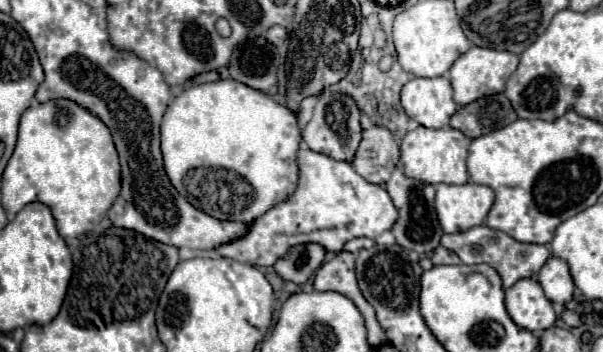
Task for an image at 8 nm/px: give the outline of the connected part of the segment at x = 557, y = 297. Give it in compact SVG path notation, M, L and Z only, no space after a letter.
M551 256L545 264L545 268L541 268L537 280L543 286L545 296L553 304L567 304L567 302L573 300L575 286L573 286L569 266L567 266L565 260Z

